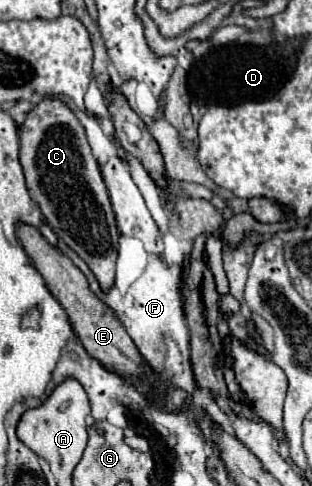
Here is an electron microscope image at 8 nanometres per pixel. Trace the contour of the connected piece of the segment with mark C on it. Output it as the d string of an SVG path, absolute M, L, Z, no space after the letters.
M42 99L26 117L20 133L20 163L26 175L26 185L30 191L32 201L40 207L46 223L52 227L52 231L62 239L72 251L78 253L80 259L86 261L86 265L96 275L100 287L104 293L110 291L114 285L114 265L118 255L118 237L120 231L116 227L116 213L112 209L108 187L102 185L102 175L98 169L98 163L92 155L92 149L86 141L86 133L82 123L76 119L76 115L58 99Z

